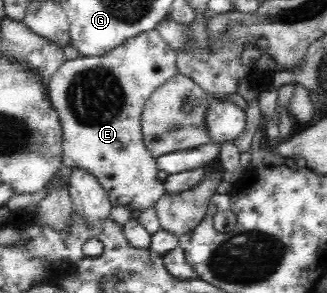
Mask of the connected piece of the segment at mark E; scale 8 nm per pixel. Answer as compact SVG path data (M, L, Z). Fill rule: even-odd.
M155 28L150 32L138 33L138 36L130 37L123 44L116 46L110 52L104 53L102 56L82 56L72 60L63 60L56 73L50 78L48 84L49 100L52 103L58 120L62 127L62 152L63 152L63 166L81 168L87 170L92 176L96 177L97 183L107 192L109 203L112 206L127 206L131 214L136 215L142 209L153 207L156 201L164 194L164 182L158 179L157 162L148 148L146 148L145 141L141 129L141 110L152 92L154 92L160 84L171 80L176 76L177 70L177 52L169 45L168 41L161 36Z

